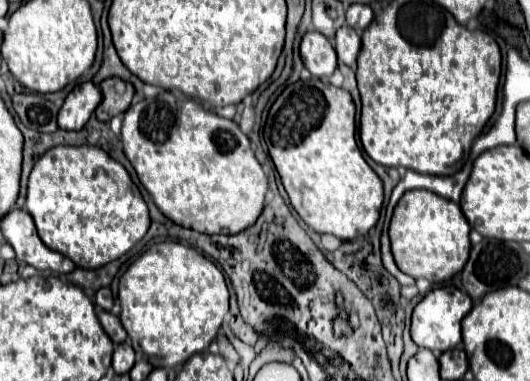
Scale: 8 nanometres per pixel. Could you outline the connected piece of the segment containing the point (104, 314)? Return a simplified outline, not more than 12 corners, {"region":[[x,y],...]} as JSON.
{"region":[[100,311],[100,323],[114,343],[126,339],[126,331],[116,315]]}

